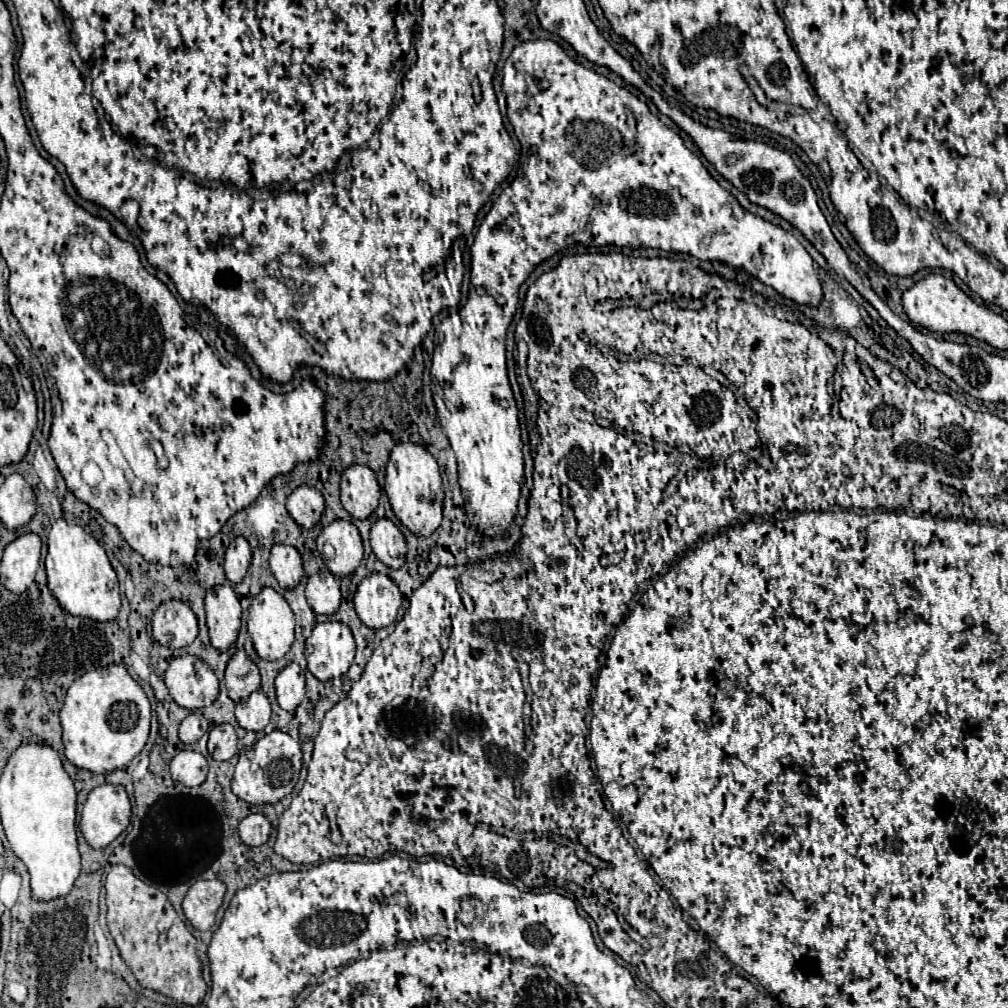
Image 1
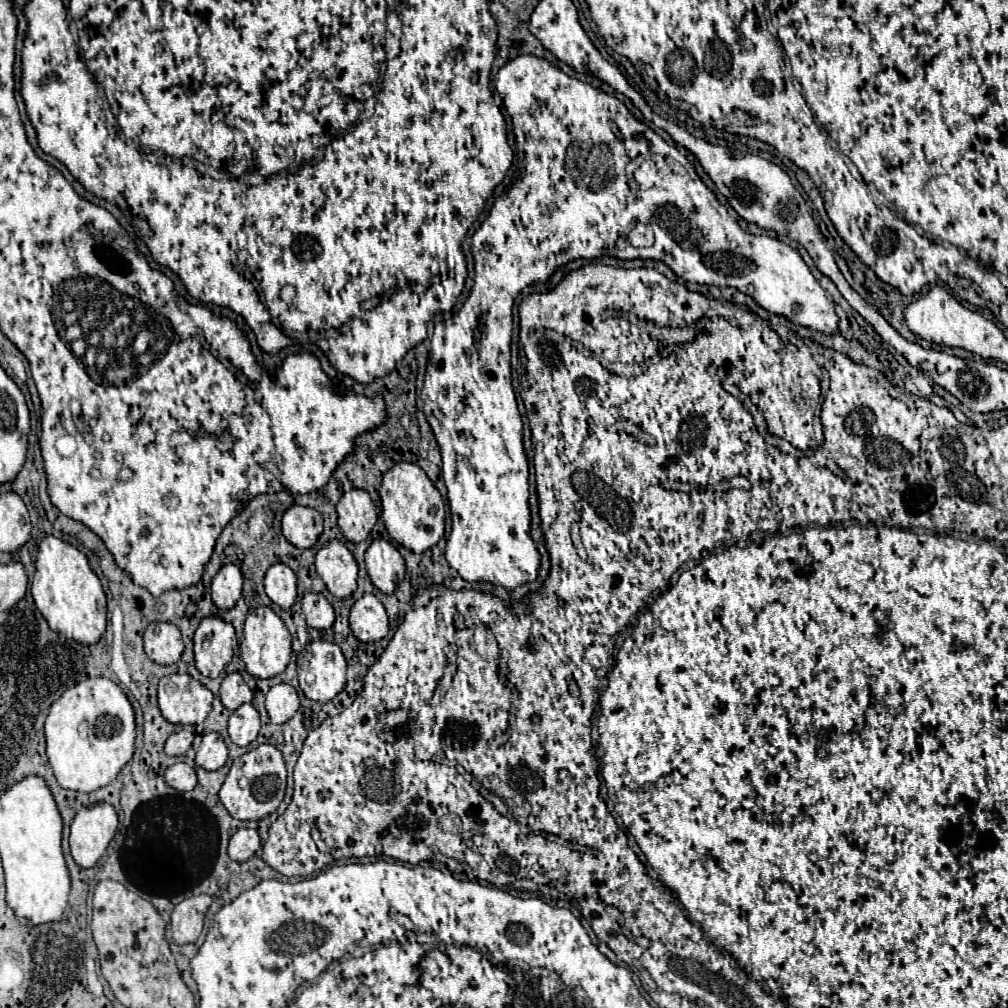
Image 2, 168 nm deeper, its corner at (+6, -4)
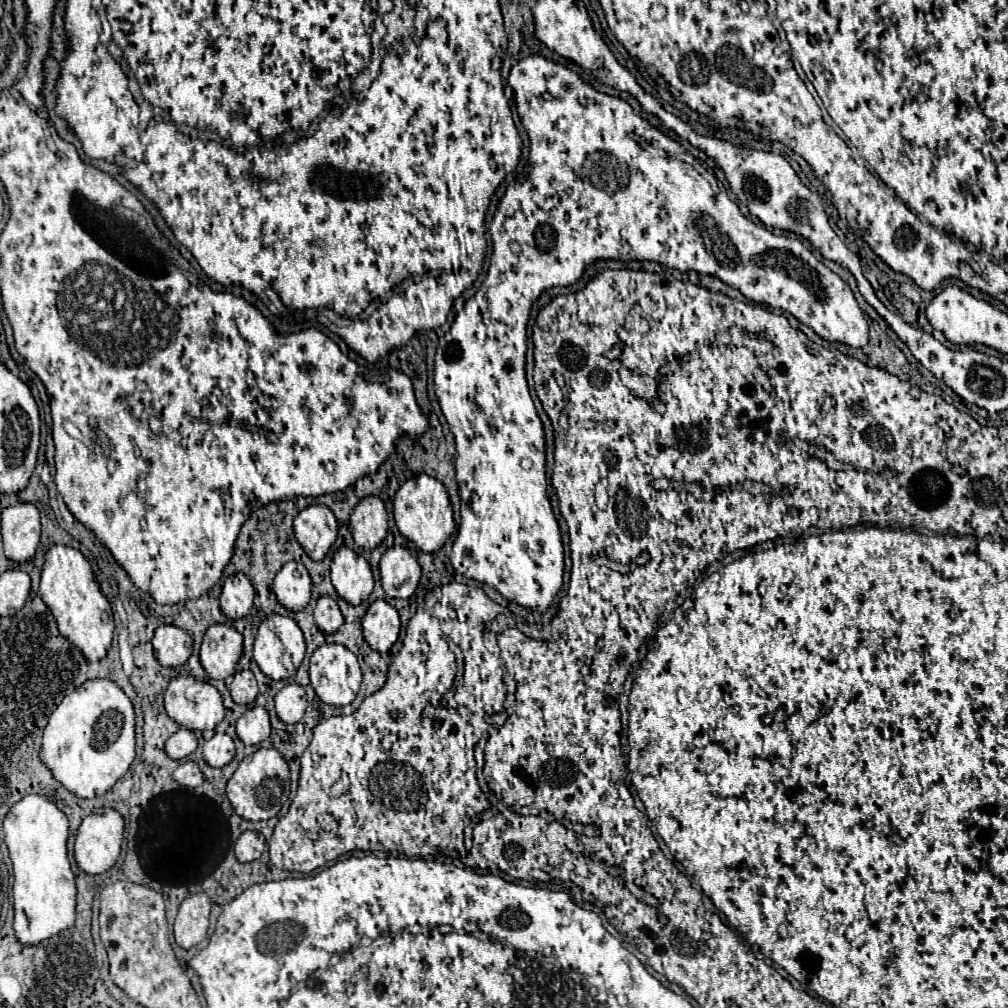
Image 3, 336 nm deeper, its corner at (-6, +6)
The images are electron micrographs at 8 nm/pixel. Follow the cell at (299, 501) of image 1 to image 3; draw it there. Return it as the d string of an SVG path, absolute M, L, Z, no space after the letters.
M311 505L303 509L295 521L295 539L313 561L323 561L337 539L337 519L325 505Z

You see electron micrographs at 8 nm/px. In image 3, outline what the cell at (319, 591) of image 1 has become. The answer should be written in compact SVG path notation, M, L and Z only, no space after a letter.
M327 595L319 597L319 601L317 601L317 607L315 607L315 625L325 635L333 635L343 625L343 615L341 615L337 603L331 597L327 597Z

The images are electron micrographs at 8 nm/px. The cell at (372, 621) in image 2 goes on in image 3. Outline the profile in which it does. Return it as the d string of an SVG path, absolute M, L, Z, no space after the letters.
M375 601L363 617L363 639L371 649L385 653L399 637L399 613L387 601Z

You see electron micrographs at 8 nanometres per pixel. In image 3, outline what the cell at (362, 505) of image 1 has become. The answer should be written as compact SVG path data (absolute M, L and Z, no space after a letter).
M365 497L351 513L351 533L361 549L375 549L387 535L387 511L379 497Z

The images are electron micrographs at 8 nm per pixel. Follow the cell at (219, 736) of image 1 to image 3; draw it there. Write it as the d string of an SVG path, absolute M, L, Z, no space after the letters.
M215 733L203 745L203 759L213 769L225 767L227 763L231 763L233 757L235 757L235 745L233 745L233 739L229 735L225 735L225 733Z

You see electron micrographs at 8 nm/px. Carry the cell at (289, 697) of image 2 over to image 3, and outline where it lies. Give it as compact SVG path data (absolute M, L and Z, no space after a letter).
M287 685L275 695L275 709L277 717L287 725L297 725L307 707L307 695L301 685Z

